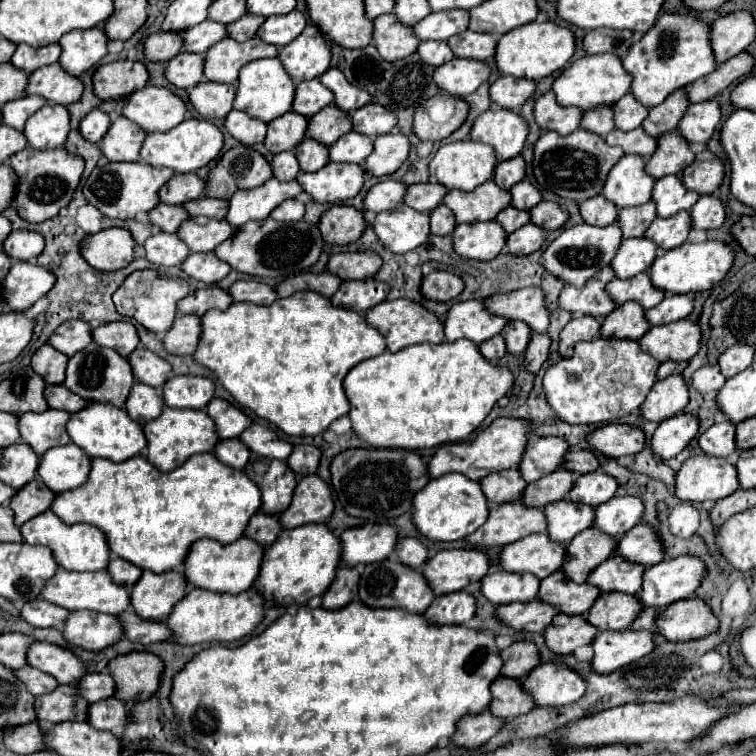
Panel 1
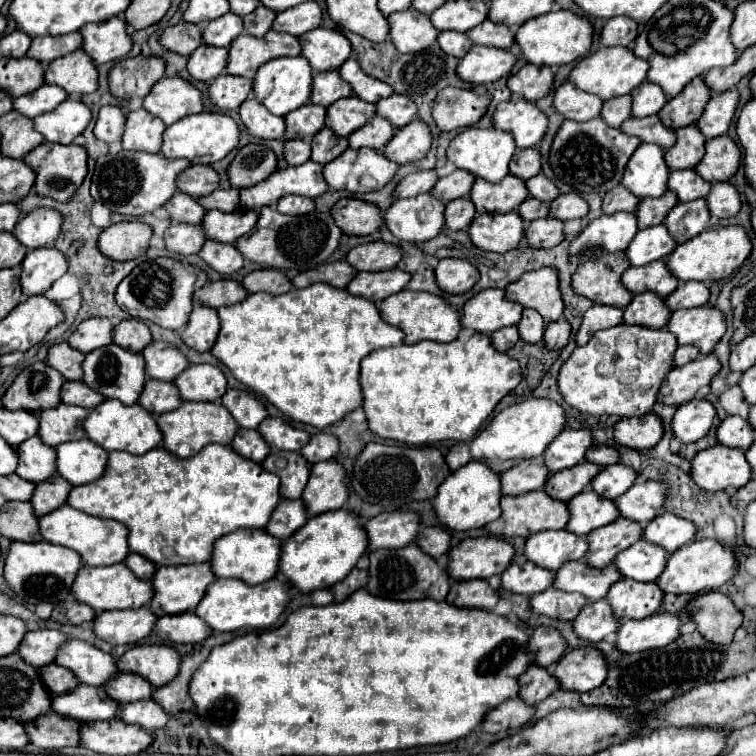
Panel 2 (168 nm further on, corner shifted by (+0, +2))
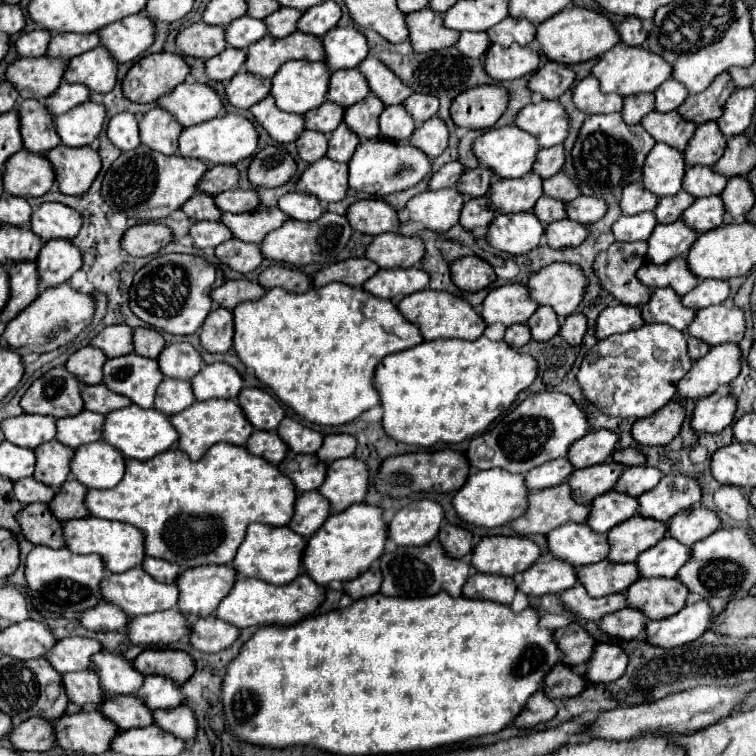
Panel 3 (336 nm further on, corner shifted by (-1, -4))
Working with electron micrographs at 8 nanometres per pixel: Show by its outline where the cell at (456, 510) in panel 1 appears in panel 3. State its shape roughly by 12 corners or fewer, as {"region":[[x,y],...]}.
{"region":[[470,472],[452,506],[462,522],[496,528],[524,514],[524,476]]}

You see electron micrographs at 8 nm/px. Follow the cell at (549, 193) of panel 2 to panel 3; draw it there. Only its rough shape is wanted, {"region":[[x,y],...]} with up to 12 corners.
{"region":[[562,172],[544,180],[546,196],[570,202],[578,186]]}

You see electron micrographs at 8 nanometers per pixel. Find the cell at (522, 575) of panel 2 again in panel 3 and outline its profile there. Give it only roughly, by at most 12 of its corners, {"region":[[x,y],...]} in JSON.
{"region":[[536,560],[522,572],[526,596],[560,594],[576,584],[576,568]]}

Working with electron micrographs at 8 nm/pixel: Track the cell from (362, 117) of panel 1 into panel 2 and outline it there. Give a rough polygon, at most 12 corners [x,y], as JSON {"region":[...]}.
{"region":[[391,94],[377,104],[377,114],[403,128],[417,116],[409,96]]}

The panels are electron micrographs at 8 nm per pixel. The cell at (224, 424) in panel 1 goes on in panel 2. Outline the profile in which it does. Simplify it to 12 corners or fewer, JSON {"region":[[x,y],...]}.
{"region":[[229,390],[223,406],[241,428],[257,428],[267,416],[249,390]]}

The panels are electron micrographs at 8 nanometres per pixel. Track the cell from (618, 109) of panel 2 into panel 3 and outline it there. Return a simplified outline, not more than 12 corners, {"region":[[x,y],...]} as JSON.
{"region":[[654,94],[624,98],[620,114],[626,124],[638,124],[654,110]]}

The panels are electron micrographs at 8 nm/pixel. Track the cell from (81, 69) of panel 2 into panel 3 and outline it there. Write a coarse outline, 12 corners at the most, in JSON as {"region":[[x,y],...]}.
{"region":[[98,46],[68,60],[64,80],[90,92],[114,88],[116,66]]}

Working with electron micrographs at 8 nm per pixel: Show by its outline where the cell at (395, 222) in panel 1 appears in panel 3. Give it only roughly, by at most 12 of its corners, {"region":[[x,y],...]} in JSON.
{"region":[[456,188],[414,196],[410,222],[444,234],[458,222],[464,196]]}

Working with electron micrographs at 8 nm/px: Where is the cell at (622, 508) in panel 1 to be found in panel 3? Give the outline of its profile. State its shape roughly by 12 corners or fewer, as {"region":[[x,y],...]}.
{"region":[[662,476],[638,498],[638,516],[668,522],[700,502],[688,476]]}

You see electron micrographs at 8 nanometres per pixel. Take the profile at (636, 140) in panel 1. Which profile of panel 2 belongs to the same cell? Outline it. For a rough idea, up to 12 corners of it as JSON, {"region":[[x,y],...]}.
{"region":[[659,116],[629,118],[623,132],[665,150],[675,144],[675,130]]}

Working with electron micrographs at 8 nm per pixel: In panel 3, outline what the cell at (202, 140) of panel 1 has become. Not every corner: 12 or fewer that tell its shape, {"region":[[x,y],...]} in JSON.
{"region":[[240,114],[182,130],[178,154],[236,164],[256,152],[258,132]]}

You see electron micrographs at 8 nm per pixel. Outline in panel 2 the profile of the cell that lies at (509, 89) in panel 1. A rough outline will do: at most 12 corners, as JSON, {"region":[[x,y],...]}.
{"region":[[527,64],[509,76],[513,94],[535,102],[551,92],[555,68]]}

